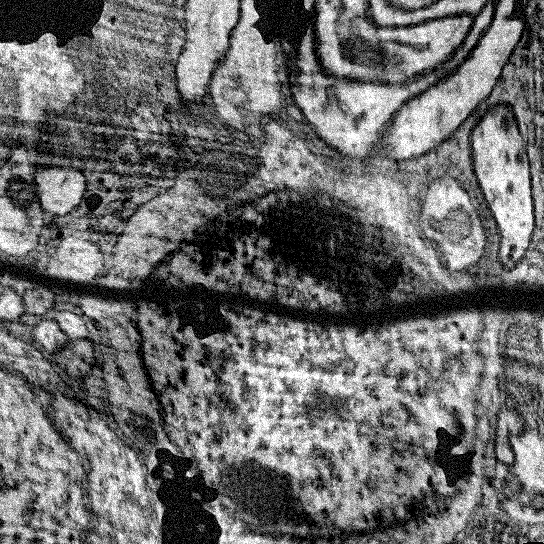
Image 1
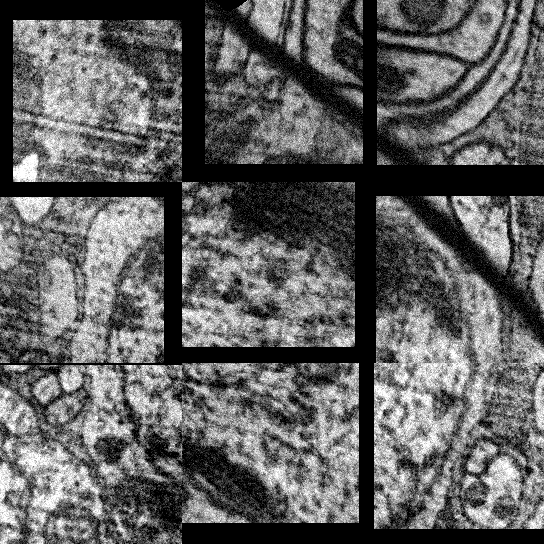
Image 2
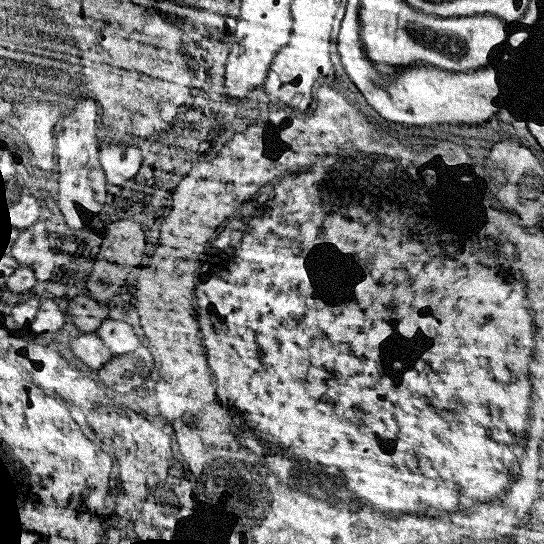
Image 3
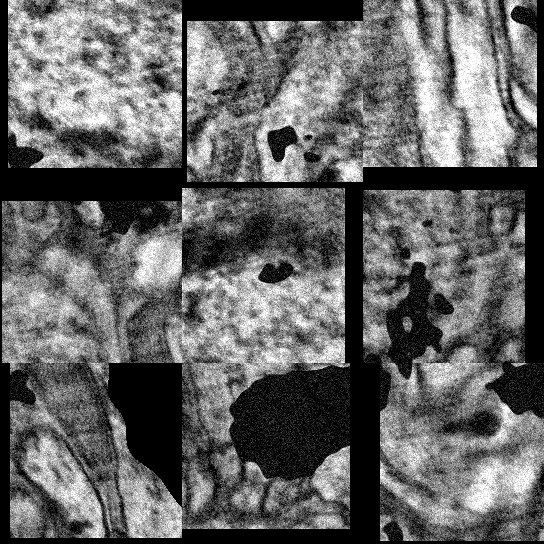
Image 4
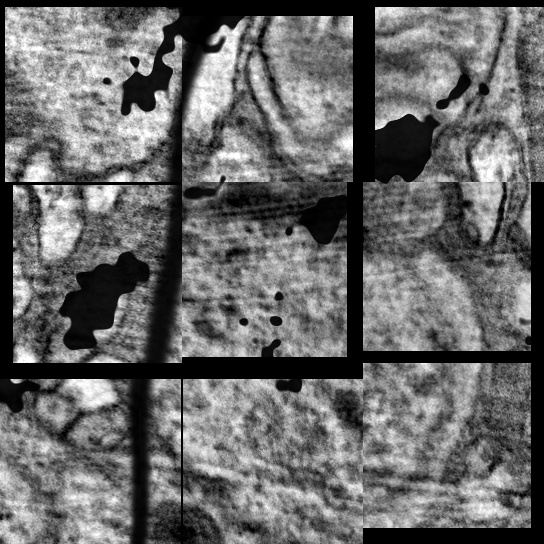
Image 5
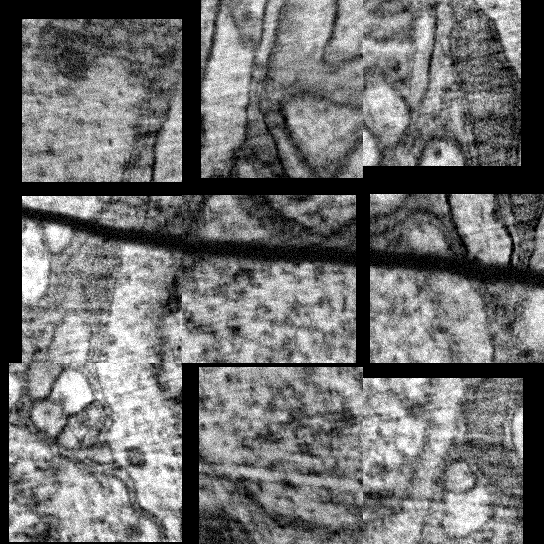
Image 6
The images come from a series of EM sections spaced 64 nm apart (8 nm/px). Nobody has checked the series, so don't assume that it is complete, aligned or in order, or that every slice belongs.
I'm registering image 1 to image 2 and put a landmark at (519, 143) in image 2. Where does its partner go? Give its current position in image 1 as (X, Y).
(531, 114)

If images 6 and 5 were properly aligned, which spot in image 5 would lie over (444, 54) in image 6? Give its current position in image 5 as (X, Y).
(509, 55)

